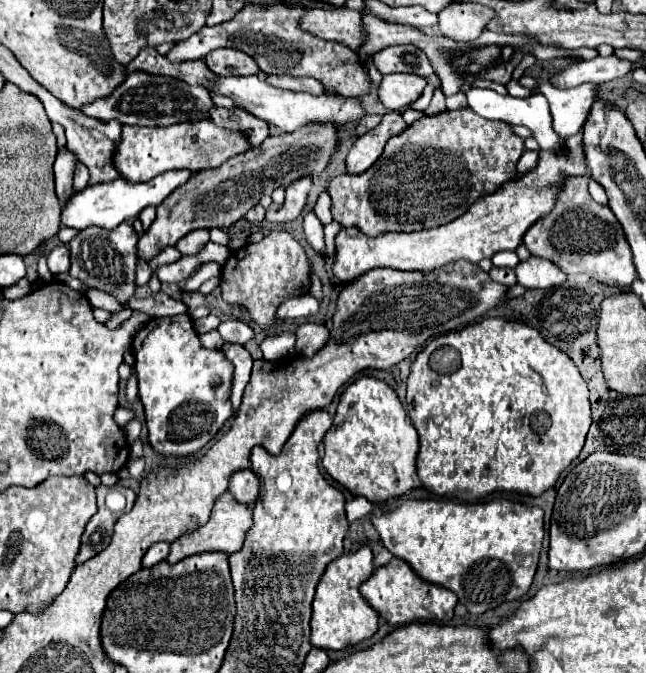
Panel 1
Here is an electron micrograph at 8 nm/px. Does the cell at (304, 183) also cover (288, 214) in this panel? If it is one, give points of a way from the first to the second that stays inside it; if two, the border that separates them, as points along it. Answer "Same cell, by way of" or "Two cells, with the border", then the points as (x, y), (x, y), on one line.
Same cell, by way of (294, 209)

